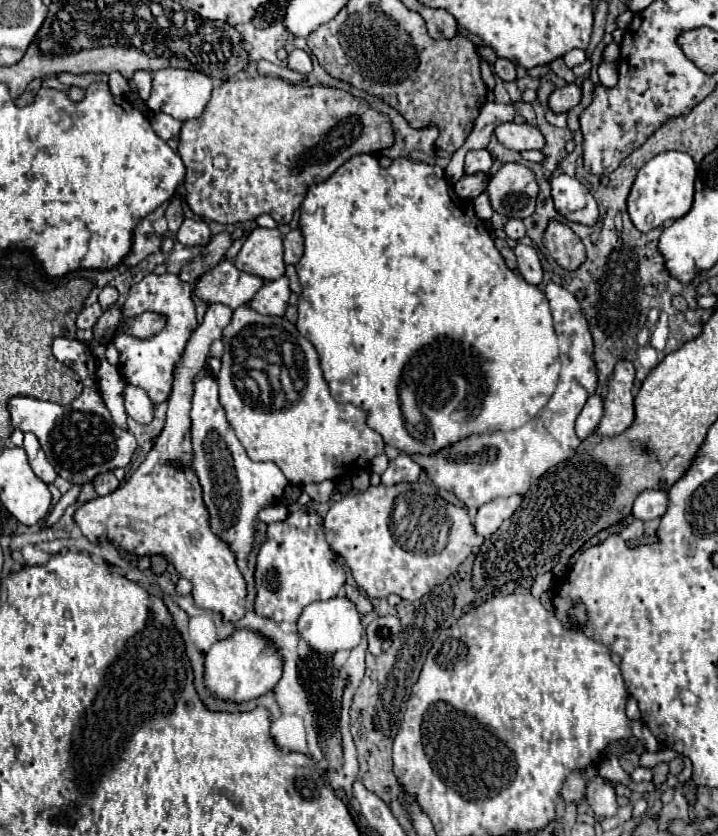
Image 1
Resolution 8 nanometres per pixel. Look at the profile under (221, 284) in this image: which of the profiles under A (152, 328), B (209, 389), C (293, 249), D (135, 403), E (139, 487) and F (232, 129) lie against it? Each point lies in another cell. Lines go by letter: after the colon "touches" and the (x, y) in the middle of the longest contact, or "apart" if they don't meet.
A: apart
B: apart
C: apart
D: apart
E: touches (224, 305)
F: apart

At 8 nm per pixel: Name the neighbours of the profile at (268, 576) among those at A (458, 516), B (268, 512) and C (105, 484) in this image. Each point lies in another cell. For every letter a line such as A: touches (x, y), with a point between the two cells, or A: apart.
A: touches (328, 542)
B: touches (280, 520)
C: apart

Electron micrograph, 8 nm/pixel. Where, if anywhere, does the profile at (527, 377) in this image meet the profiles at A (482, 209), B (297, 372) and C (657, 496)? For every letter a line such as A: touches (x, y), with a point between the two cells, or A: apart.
A: touches (475, 213)
B: touches (329, 389)
C: apart

